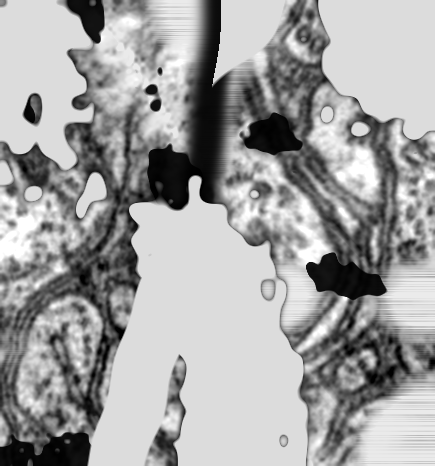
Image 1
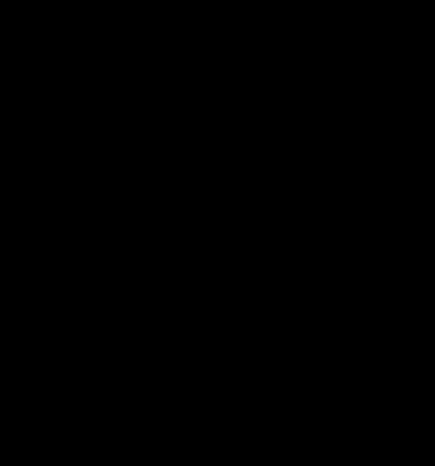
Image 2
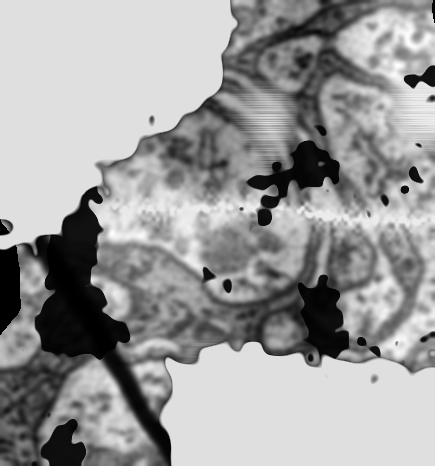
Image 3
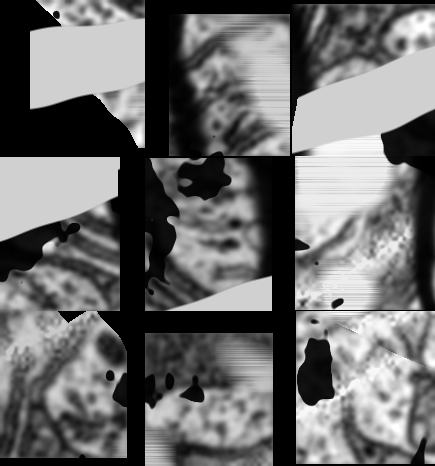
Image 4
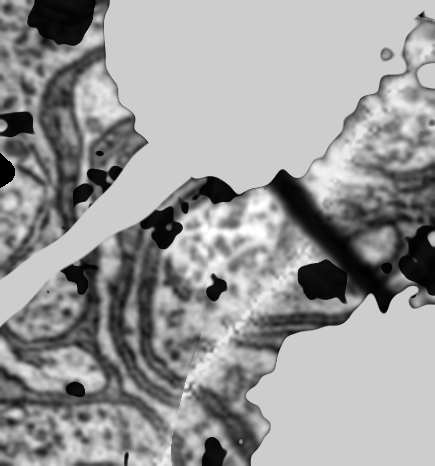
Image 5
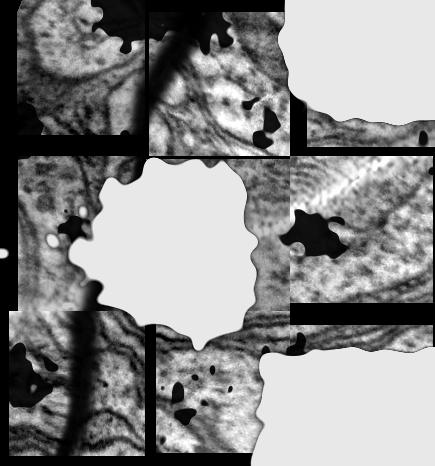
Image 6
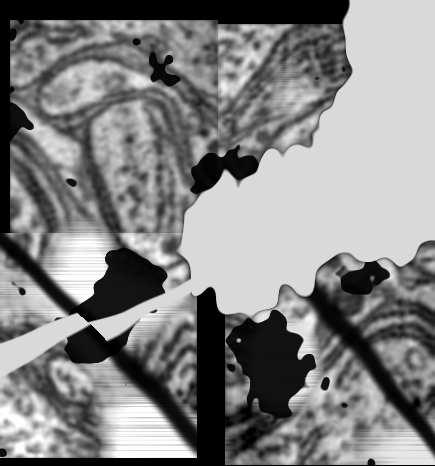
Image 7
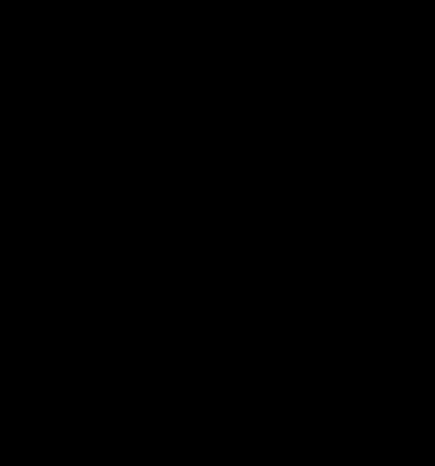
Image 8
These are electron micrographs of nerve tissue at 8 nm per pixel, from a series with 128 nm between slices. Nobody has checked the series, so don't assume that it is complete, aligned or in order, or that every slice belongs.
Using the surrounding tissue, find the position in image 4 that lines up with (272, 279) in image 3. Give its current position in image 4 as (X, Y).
(429, 348)

